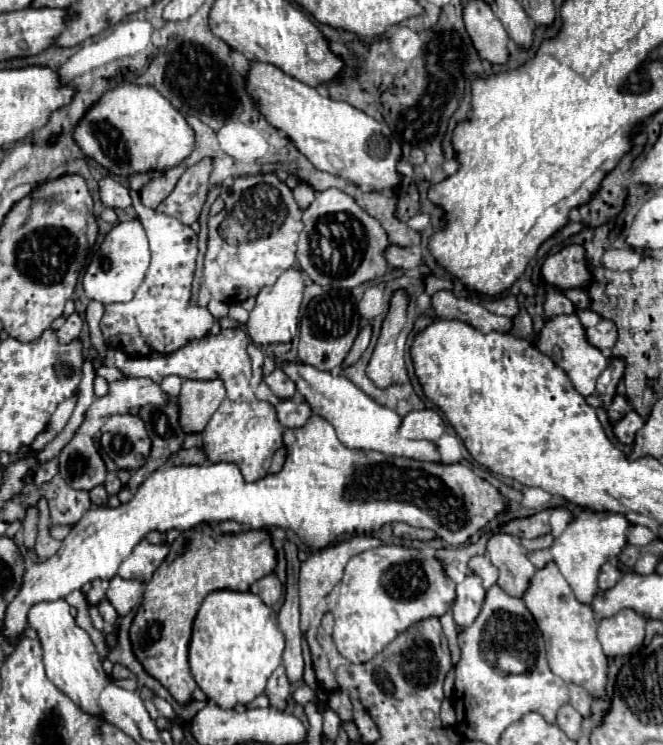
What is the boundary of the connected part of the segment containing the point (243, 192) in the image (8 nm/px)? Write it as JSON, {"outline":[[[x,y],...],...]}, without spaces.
{"outline":[[[275,173],[237,177],[231,187],[223,189],[221,197],[225,209],[209,219],[209,241],[200,282],[209,289],[211,299],[231,305],[255,297],[261,287],[273,285],[283,271],[297,263],[297,237],[303,223],[291,189]]]}

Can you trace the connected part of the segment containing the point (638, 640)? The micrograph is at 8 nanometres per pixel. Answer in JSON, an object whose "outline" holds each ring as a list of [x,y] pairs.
{"outline":[[[623,609],[609,619],[601,619],[597,637],[603,645],[605,655],[611,659],[631,655],[637,647],[643,645],[645,625],[647,619],[639,613],[633,613],[633,609]]]}

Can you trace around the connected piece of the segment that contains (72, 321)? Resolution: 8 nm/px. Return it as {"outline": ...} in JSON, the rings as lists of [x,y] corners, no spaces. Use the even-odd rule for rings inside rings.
{"outline":[[[73,313],[71,317],[67,317],[65,325],[57,331],[57,339],[59,339],[63,345],[65,345],[65,343],[71,343],[73,339],[79,337],[81,325],[83,325],[83,319],[81,319],[77,313]]]}

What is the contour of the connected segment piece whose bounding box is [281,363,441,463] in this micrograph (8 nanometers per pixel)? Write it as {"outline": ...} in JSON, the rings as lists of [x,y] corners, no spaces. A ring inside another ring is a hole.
{"outline":[[[283,363],[281,369],[295,381],[299,395],[311,405],[313,411],[329,419],[329,423],[335,427],[339,441],[349,449],[371,449],[393,457],[409,457],[417,461],[437,461],[441,463],[439,449],[433,441],[411,441],[399,437],[399,427],[403,417],[397,415],[391,409],[385,409],[383,405],[375,403],[371,397],[367,397],[359,387],[355,387],[347,377],[319,371],[305,363]]]}

